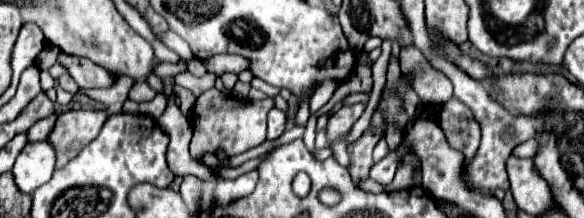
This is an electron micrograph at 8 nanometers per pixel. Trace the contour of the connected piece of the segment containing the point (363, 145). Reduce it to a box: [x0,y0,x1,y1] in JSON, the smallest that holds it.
[349,126,383,186]

